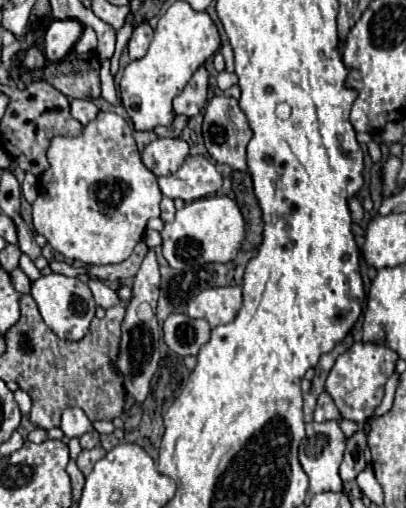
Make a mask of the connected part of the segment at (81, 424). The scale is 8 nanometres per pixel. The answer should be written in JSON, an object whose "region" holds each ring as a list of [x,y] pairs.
{"region":[[[66,408],[62,412],[62,424],[60,430],[68,436],[68,438],[80,438],[84,432],[92,430],[92,422],[88,420],[88,416],[84,414],[84,410],[80,408]]]}

